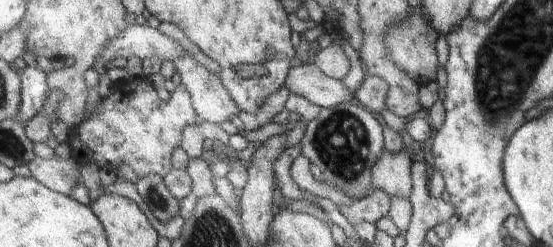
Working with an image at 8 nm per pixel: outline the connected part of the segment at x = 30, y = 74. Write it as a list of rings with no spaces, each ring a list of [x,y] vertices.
[[[32,60],[28,61],[20,75],[23,83],[23,103],[17,119],[24,125],[27,120],[42,112],[42,105],[51,88],[48,74],[41,71]]]

